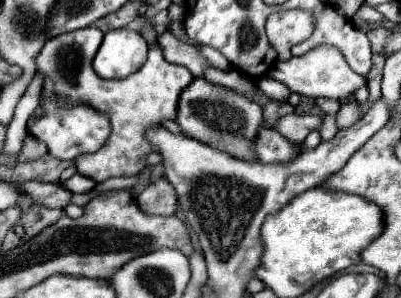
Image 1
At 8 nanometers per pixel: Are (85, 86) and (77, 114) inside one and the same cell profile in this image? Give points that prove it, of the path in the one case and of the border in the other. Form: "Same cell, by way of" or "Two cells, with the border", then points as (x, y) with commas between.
Two cells, with the border (61, 106), (80, 104), (89, 106), (96, 109), (99, 113), (106, 115), (111, 124), (111, 134), (104, 147), (95, 153), (82, 154), (75, 160)

